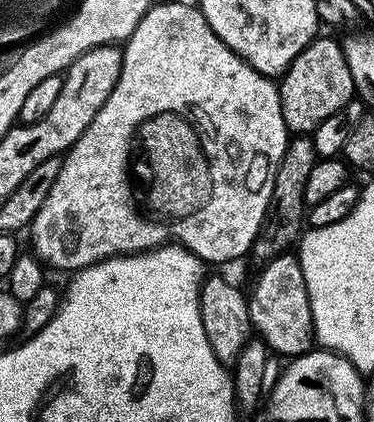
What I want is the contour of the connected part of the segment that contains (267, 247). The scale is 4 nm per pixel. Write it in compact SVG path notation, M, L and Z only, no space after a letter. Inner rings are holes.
M297 135L290 140L287 151L283 155L283 163L279 163L277 174L273 177L269 213L265 217L265 226L257 236L257 242L253 244L252 260L255 259L258 263L274 261L277 257L290 252L301 241L303 230L307 225L305 203L307 179L311 179L311 171L315 171L318 160L312 136Z

